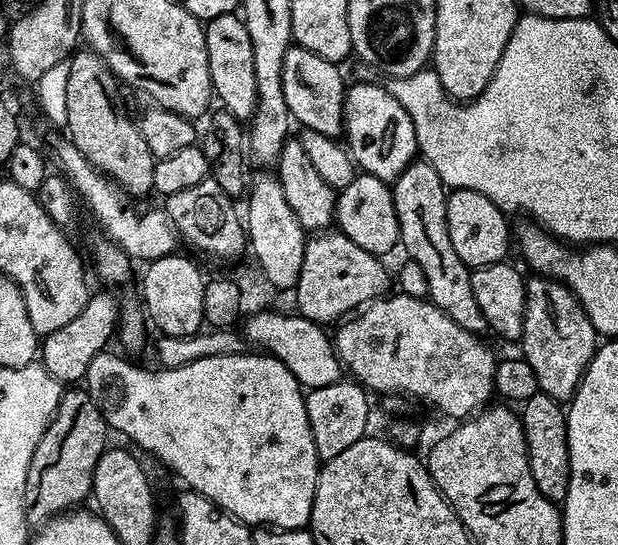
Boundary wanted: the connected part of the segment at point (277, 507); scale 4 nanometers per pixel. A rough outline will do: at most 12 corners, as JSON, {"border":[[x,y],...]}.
{"border":[[270,354],[83,379],[108,429],[248,526],[306,529],[321,461]]}

